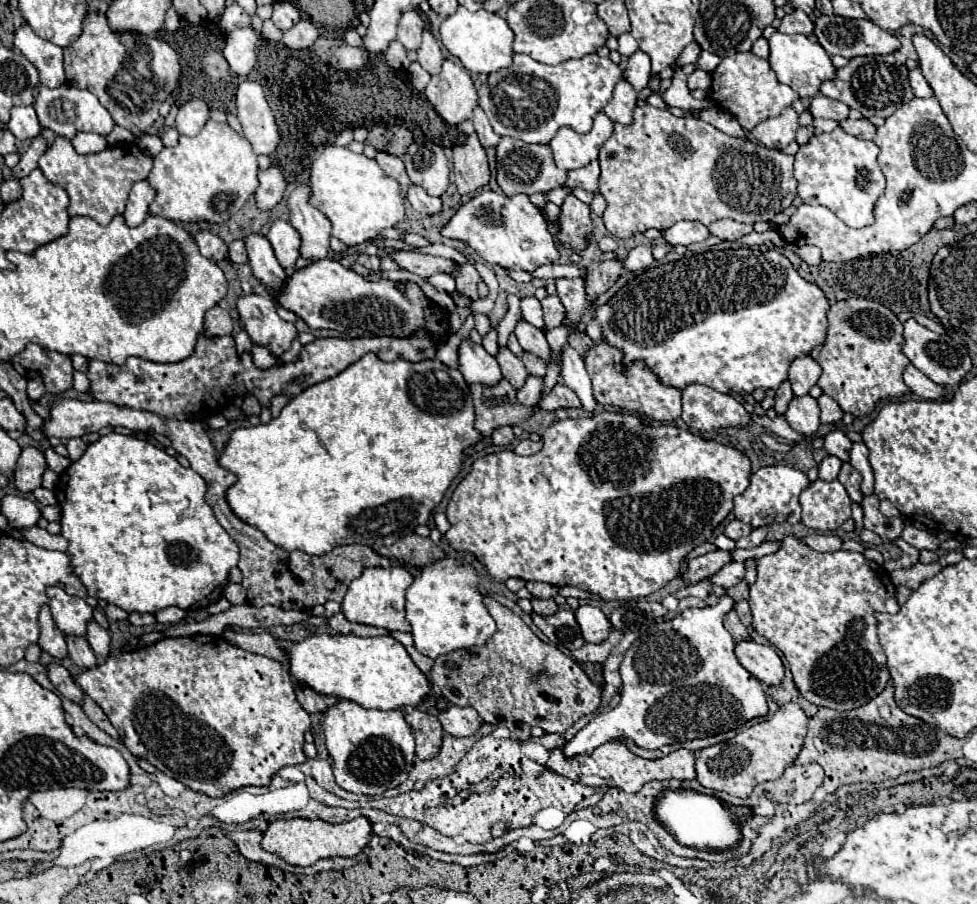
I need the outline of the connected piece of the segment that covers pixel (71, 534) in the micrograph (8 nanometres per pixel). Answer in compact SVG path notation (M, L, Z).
M109 433L109 435L101 437L97 443L91 443L85 449L83 457L77 459L67 471L61 473L61 477L57 481L57 487L55 487L57 501L59 501L61 509L63 509L61 535L69 541L67 555L69 555L69 561L71 561L73 571L77 573L79 581L85 585L87 593L91 597L95 597L95 599L103 599L107 603L113 603L113 605L125 609L127 613L133 613L133 611L139 611L139 613L157 613L157 611L167 609L171 605L181 607L181 609L205 609L211 603L219 601L221 595L223 595L223 589L227 585L225 581L229 579L229 571L239 561L239 549L237 549L237 543L217 523L217 519L213 515L213 509L205 503L205 499L203 499L205 491L207 491L207 483L203 481L201 475L197 475L189 467L181 467L175 457L167 455L165 451L157 449L155 445L151 445L151 443L143 441L143 439L137 439L133 435Z

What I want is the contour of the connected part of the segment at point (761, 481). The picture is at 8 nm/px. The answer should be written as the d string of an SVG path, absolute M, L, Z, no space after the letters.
M773 465L773 467L761 467L757 473L751 475L749 487L735 497L735 507L733 515L749 523L751 527L763 527L771 523L799 523L801 521L801 505L799 505L799 495L803 489L811 485L809 477L793 467L783 467L783 465Z

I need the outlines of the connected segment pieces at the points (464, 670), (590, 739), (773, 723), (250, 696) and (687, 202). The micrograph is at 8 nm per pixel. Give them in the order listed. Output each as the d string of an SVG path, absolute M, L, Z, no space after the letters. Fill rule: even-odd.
M485 597L485 605L497 621L497 633L491 637L491 641L483 647L461 649L435 659L431 679L451 705L473 707L485 723L507 727L511 731L511 739L515 741L527 741L531 737L531 727L541 727L545 733L565 733L577 719L601 707L601 689L585 675L577 661L561 653L557 647L543 643L523 623L523 619L505 605L491 597Z
M721 597L715 607L685 609L675 619L657 623L651 633L637 637L637 641L633 641L633 645L629 647L621 663L621 679L623 679L621 703L615 709L601 711L581 731L577 731L575 737L565 743L563 755L575 757L575 755L593 753L595 747L617 739L631 739L641 749L659 749L663 745L711 737L729 729L737 729L755 717L767 715L763 685L737 661L733 651L735 641L723 627L723 617L731 609L733 609L733 601L729 597ZM683 637L689 641L691 647L697 649L699 655L685 655Z
M785 703L771 719L751 725L747 731L727 743L711 745L695 753L697 781L713 791L725 791L733 797L747 799L755 785L777 779L797 759L807 733L807 717L797 703Z
M193 635L193 637L165 637L153 645L141 647L141 649L133 649L127 653L113 653L109 655L101 665L87 669L79 675L75 675L75 683L85 691L85 695L89 695L109 717L111 725L119 731L125 747L135 755L141 757L145 761L149 761L151 765L155 765L157 771L181 781L185 787L193 789L193 791L203 791L209 797L223 797L239 787L245 785L263 785L267 787L271 783L271 777L285 765L297 765L297 763L305 763L307 757L303 753L303 735L311 725L309 713L299 705L299 701L295 699L295 691L293 691L293 681L291 675L287 671L287 667L279 661L267 659L263 655L255 655L249 651L243 651L231 643L227 643L223 637L211 637L211 635Z
M647 101L637 103L631 125L615 127L613 137L609 137L601 147L599 163L599 193L607 201L603 223L609 233L619 239L629 239L635 233L643 233L651 227L665 231L683 219L699 221L705 227L717 219L733 219L751 225L757 221L771 221L779 211L787 209L797 195L793 155L767 149L749 139L729 137L695 117L679 119L667 109L657 109Z

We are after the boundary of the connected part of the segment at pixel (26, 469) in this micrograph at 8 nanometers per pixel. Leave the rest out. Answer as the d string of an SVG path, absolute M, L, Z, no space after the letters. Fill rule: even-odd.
M25 447L19 455L17 469L15 469L15 487L23 493L29 493L41 485L41 475L47 463L39 449Z

